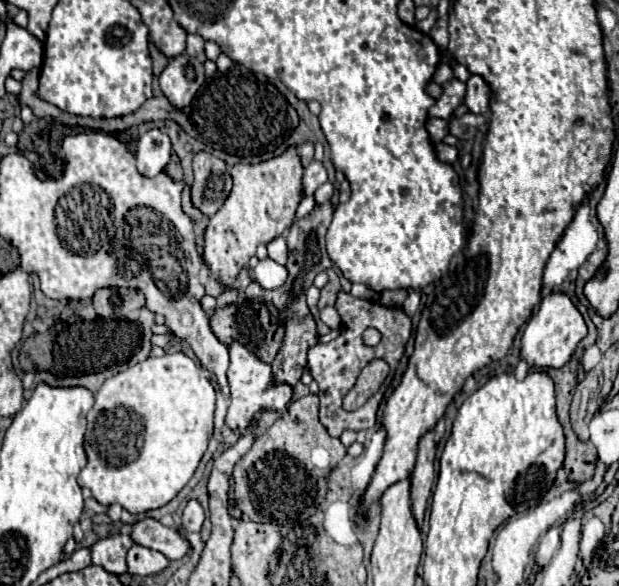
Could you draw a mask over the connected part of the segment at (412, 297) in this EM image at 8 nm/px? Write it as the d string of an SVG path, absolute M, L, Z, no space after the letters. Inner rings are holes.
M409 290L409 294L403 303L403 310L407 315L411 316L419 310L420 300L421 296L419 292L415 292L415 290Z

